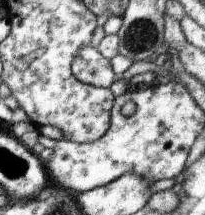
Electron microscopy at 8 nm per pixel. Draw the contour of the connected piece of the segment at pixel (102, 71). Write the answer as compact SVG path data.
M86 45L73 58L71 69L80 81L98 88L110 88L118 78L110 66L110 59L103 57L97 48Z

